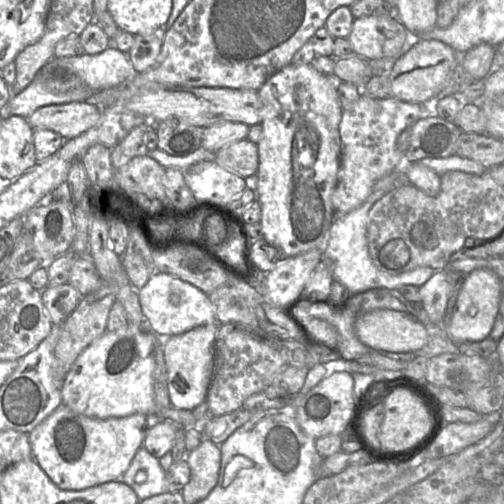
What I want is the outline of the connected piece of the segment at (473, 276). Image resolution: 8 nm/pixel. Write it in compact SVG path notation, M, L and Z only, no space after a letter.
M478 268L463 280L452 315L445 321L448 336L456 343L481 341L487 338L494 326L501 299L501 281L491 269Z

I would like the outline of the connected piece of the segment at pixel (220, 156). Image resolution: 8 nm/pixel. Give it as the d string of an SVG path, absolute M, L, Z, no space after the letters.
M248 138L231 142L215 153L215 160L223 168L243 178L257 174L257 144Z

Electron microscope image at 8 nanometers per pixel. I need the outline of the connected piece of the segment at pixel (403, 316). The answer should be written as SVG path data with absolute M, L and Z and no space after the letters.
M391 309L360 314L354 328L361 343L391 353L416 352L429 340L427 328L414 315Z

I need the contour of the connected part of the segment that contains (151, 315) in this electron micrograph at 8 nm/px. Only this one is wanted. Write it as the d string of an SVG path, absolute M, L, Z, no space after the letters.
M155 273L138 290L142 312L150 330L161 338L182 334L198 326L217 324L216 310L208 295L193 284L168 273Z

